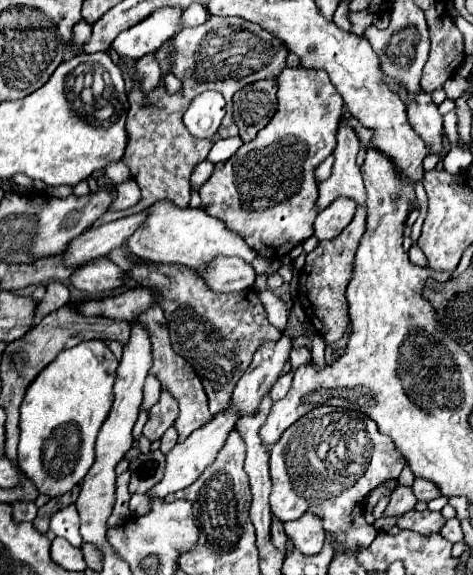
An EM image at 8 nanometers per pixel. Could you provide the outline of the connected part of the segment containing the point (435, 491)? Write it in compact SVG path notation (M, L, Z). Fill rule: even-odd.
M416 477L416 481L414 481L414 495L416 495L418 501L432 501L432 499L440 497L442 493L440 493L438 485L434 485L432 481Z

